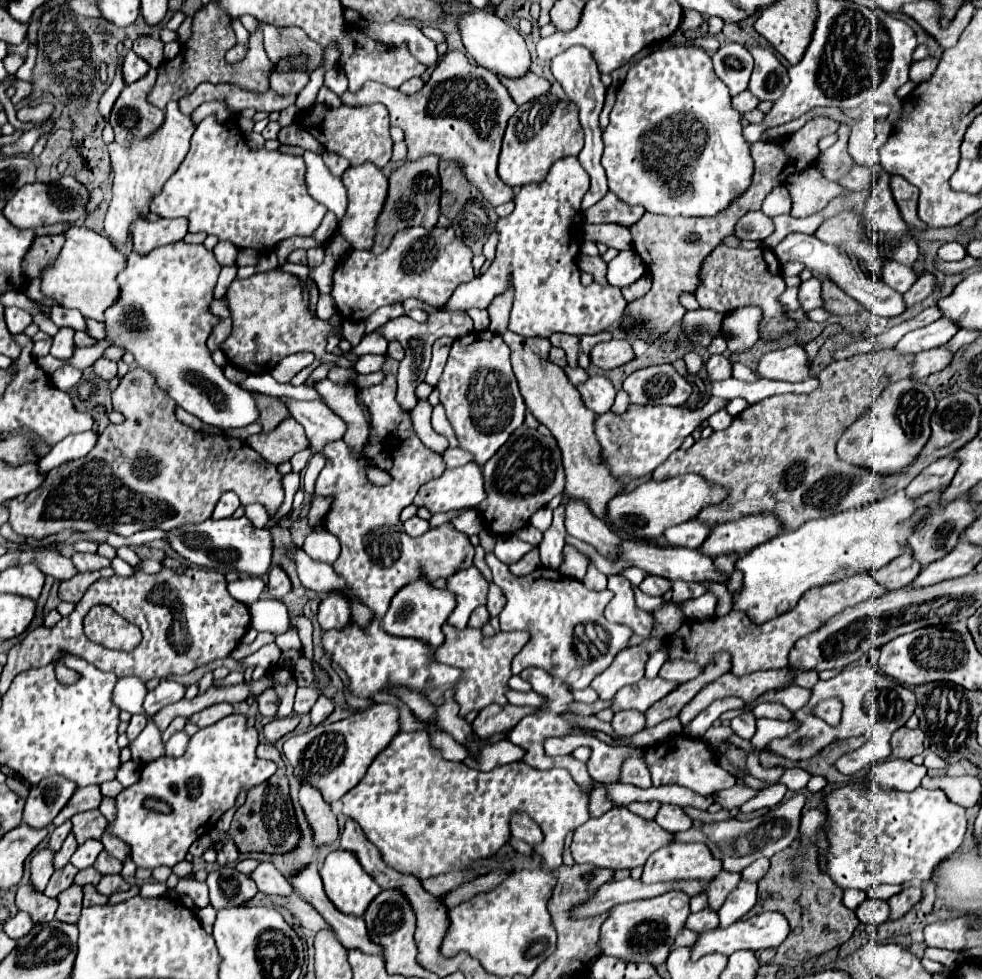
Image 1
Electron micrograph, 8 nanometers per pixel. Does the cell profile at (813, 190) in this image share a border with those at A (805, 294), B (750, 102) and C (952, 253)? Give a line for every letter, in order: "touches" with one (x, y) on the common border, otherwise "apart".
A: apart
B: apart
C: apart

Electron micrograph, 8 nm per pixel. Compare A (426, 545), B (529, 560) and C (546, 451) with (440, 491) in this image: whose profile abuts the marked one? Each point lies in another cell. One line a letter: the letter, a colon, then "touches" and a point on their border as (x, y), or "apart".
A: touches (425, 483)
B: apart
C: touches (483, 487)

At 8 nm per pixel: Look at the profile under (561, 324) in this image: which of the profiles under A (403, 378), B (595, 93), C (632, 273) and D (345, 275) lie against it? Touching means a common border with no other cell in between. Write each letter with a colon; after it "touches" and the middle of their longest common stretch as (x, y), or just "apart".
A: touches (454, 310)
B: touches (588, 181)
C: touches (614, 286)
D: touches (455, 289)

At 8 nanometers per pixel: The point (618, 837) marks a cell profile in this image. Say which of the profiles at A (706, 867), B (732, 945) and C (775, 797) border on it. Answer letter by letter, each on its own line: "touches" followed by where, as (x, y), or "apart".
A: touches (656, 850)
B: apart
C: apart

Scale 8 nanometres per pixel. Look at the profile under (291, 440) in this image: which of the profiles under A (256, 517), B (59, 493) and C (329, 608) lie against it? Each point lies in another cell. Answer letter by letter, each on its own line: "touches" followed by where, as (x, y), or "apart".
A: apart
B: touches (266, 460)
C: apart

